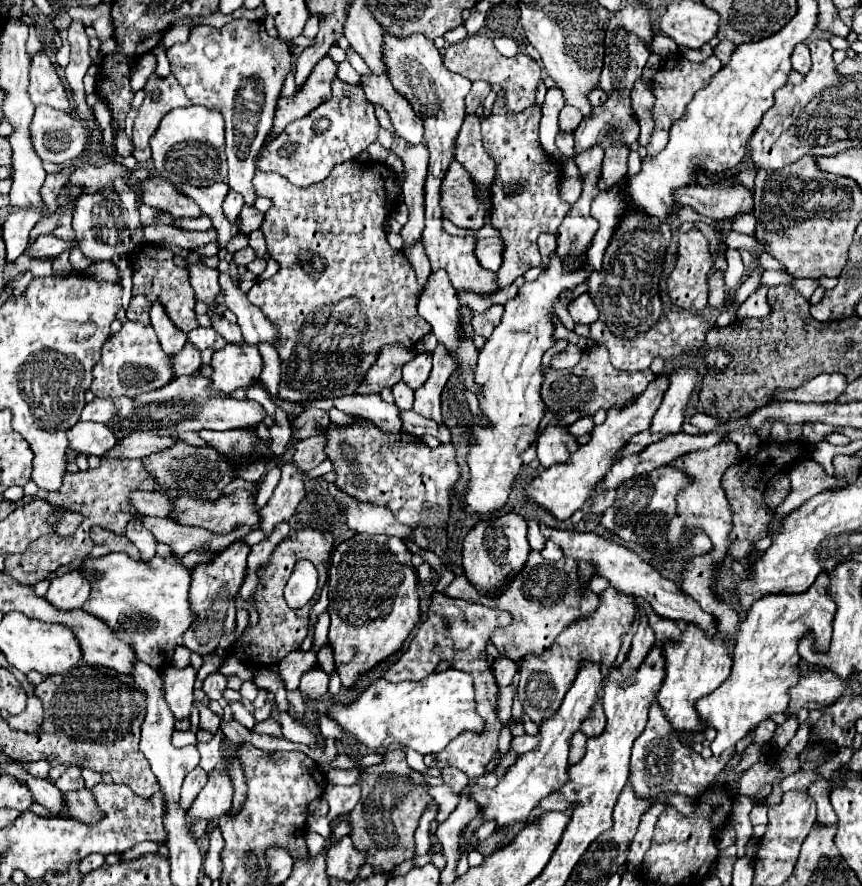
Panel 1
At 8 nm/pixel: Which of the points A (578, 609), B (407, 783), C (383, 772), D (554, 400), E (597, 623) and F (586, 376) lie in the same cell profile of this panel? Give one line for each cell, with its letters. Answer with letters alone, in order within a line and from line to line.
A
B C
D F
E

